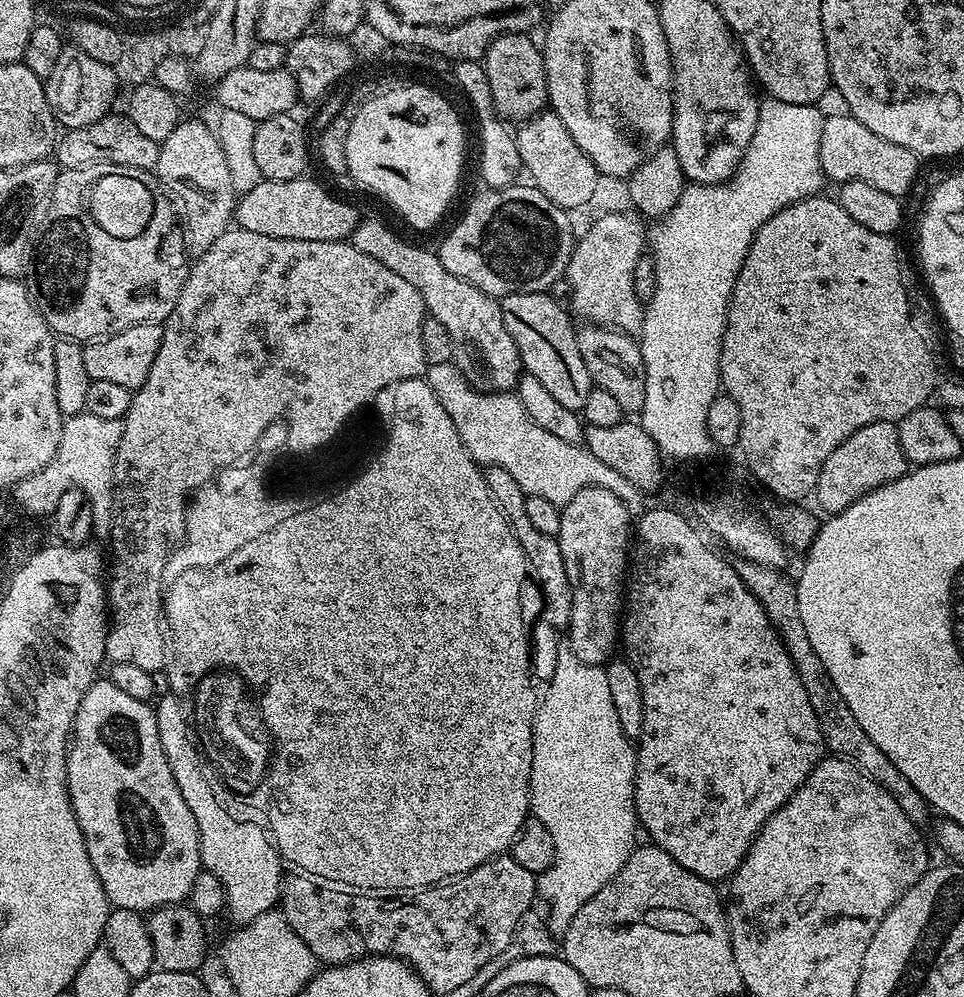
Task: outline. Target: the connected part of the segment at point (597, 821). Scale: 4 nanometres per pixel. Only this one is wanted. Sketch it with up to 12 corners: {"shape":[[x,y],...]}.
{"shape":[[558,650],[528,806],[557,938],[637,847],[636,749],[604,668]]}

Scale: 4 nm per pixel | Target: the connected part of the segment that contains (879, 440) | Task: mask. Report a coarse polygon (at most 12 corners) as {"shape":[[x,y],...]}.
{"shape":[[893,421],[850,434],[816,476],[841,512],[909,468]]}

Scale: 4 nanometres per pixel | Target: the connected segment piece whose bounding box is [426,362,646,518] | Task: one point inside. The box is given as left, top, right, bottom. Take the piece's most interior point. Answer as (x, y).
(495, 429)

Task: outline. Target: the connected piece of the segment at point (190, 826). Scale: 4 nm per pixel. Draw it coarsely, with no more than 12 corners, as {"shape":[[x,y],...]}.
{"shape":[[96,679],[66,774],[112,908],[185,903],[198,822],[153,705]]}

